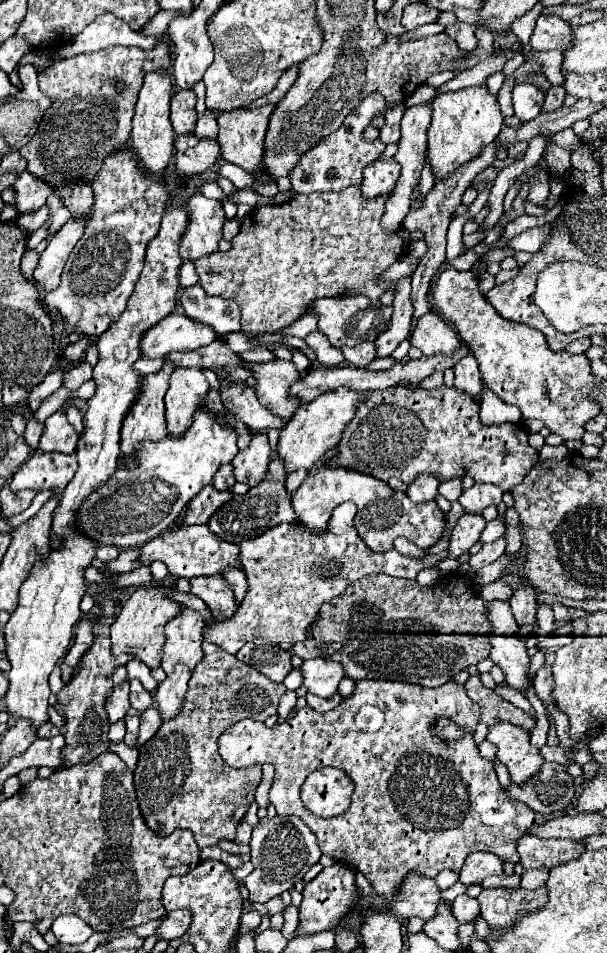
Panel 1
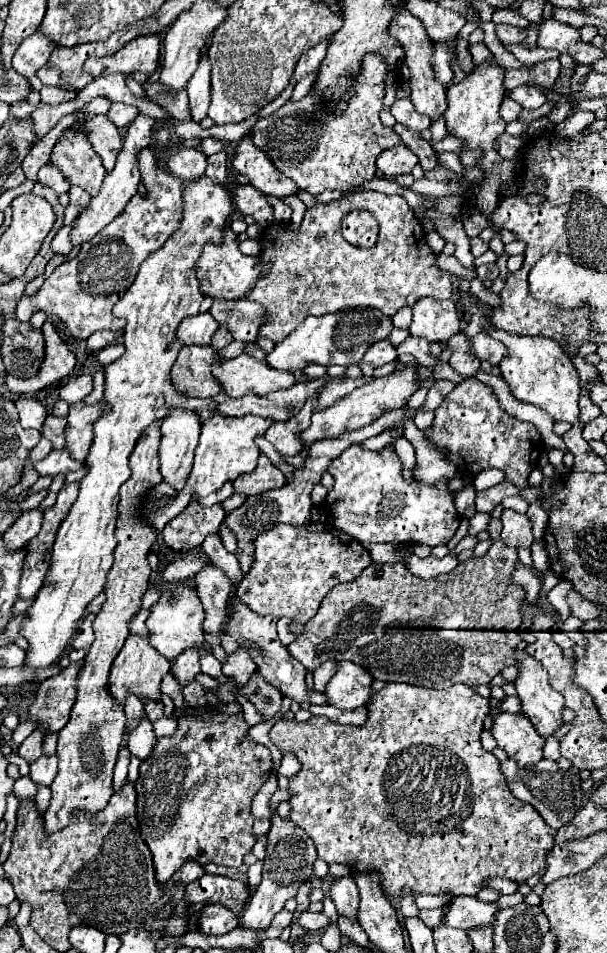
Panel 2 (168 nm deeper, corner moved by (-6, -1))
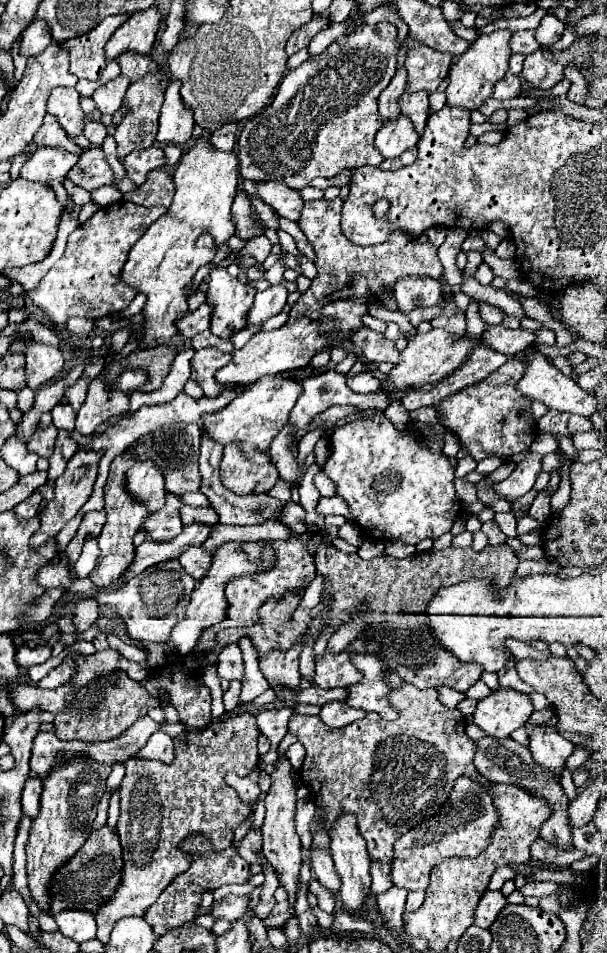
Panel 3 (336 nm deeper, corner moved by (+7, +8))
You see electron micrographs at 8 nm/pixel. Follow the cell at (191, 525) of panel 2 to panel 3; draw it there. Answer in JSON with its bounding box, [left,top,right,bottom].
[142,494,182,542]

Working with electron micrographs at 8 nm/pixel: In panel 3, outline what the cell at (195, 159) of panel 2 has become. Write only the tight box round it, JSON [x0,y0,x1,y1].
[124,146,166,186]

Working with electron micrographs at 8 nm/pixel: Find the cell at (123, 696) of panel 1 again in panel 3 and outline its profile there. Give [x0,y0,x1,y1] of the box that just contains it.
[136,732,174,764]

